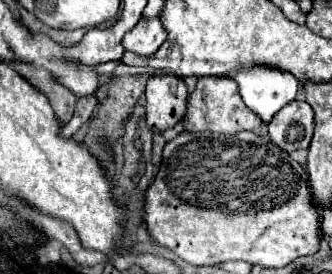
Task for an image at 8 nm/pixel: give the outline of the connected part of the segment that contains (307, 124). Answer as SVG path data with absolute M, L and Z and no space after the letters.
M304 100L286 104L268 124L270 138L286 152L308 148L314 130L314 110Z

